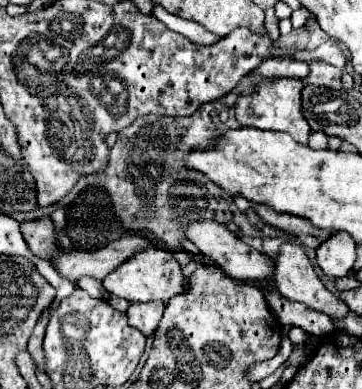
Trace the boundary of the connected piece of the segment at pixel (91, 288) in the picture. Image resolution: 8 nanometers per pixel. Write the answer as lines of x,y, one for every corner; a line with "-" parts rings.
81,277
78,287
85,290
90,296
98,299
108,298
109,294
102,286
102,281
91,277

